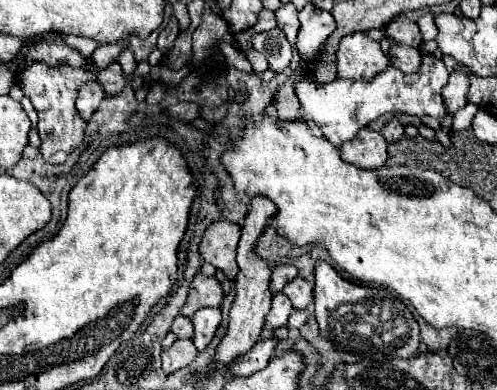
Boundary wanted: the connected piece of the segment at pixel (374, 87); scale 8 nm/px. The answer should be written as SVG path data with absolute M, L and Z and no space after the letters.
M423 55L421 69L411 75L387 67L373 81L353 81L337 77L327 85L317 85L309 75L299 75L295 79L295 93L305 109L305 119L313 121L323 131L323 135L339 147L345 141L353 139L359 129L379 119L387 111L405 111L417 117L431 115L435 119L441 119L447 113L441 97L441 89L447 83L447 77L449 73L441 59Z

